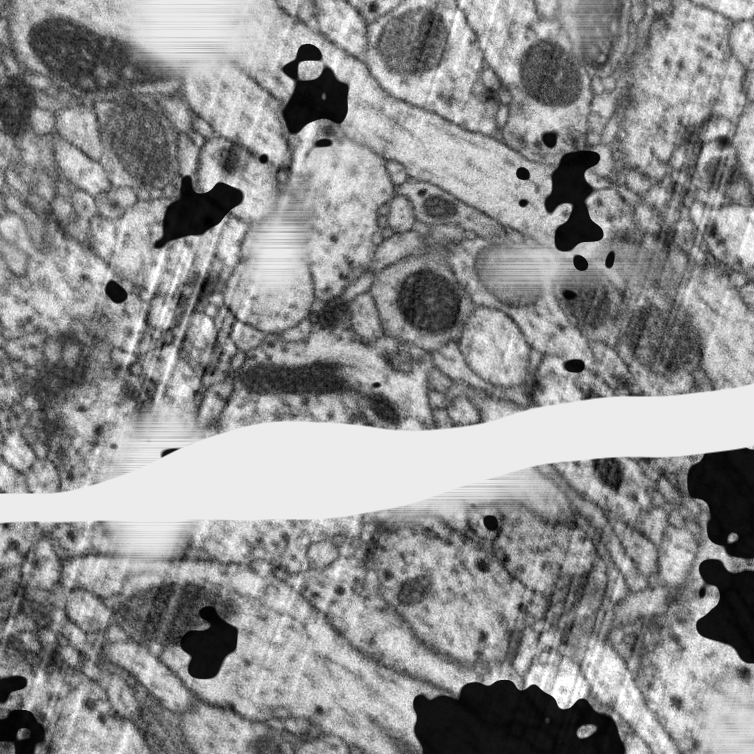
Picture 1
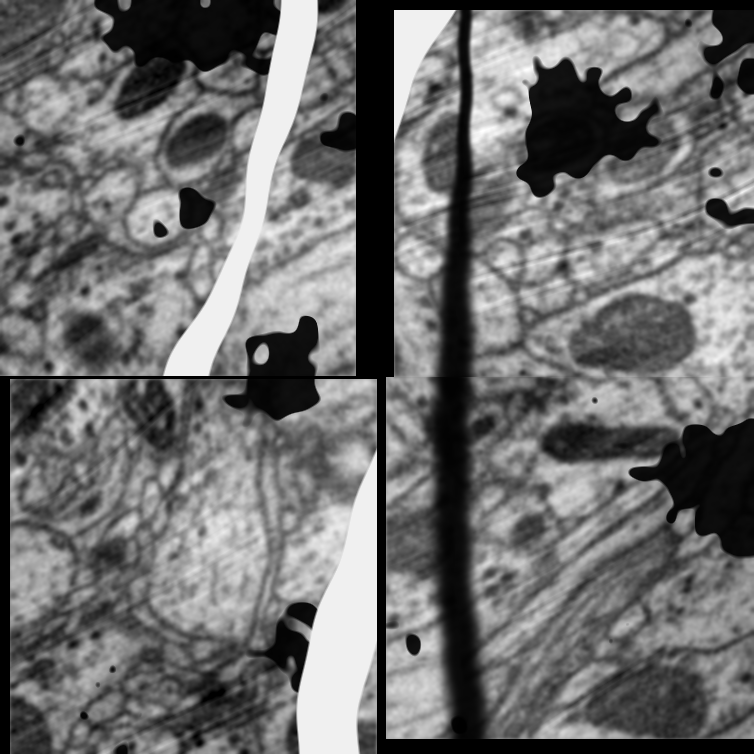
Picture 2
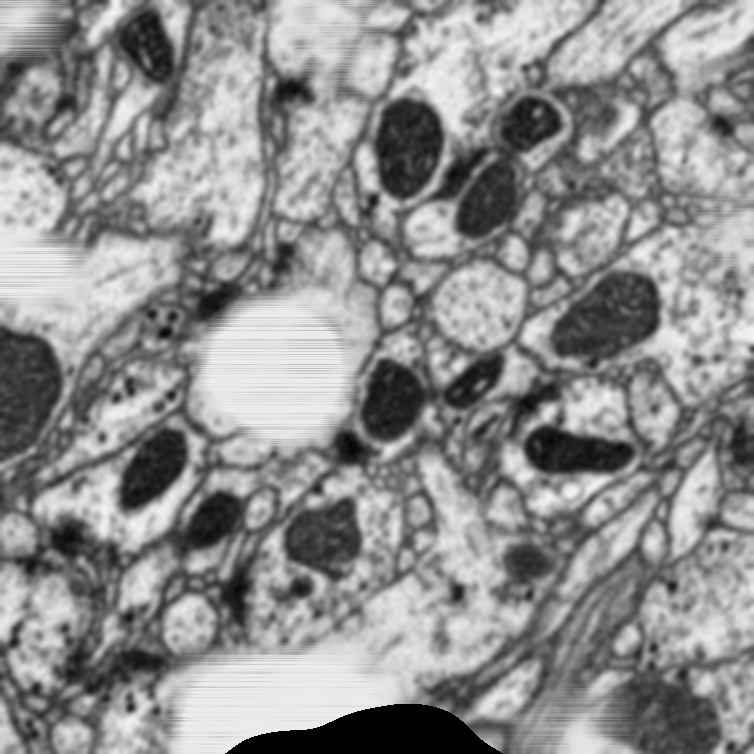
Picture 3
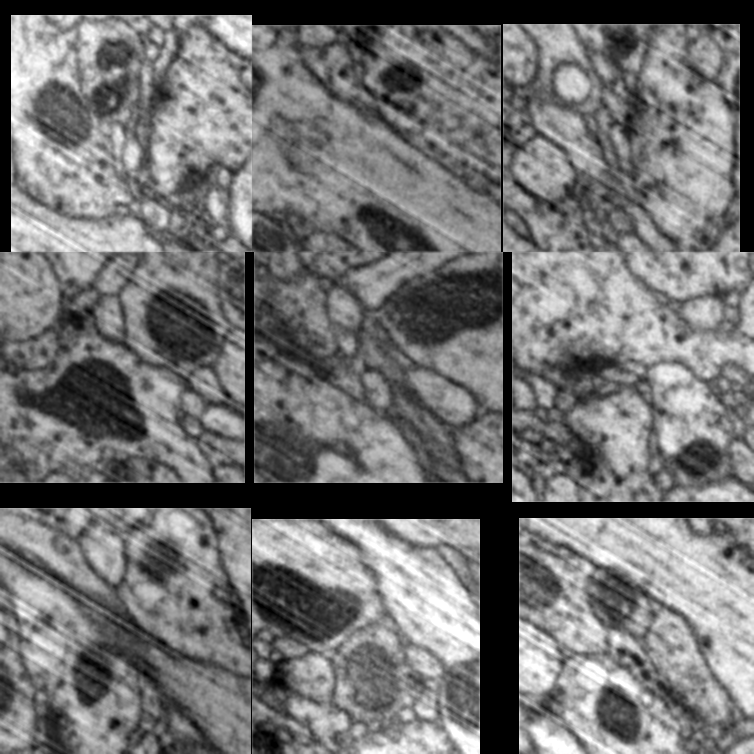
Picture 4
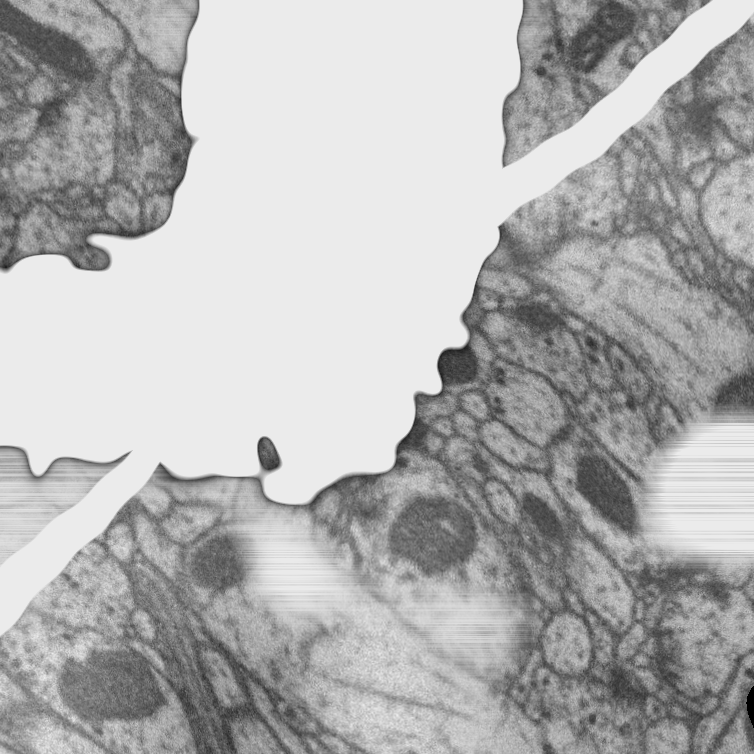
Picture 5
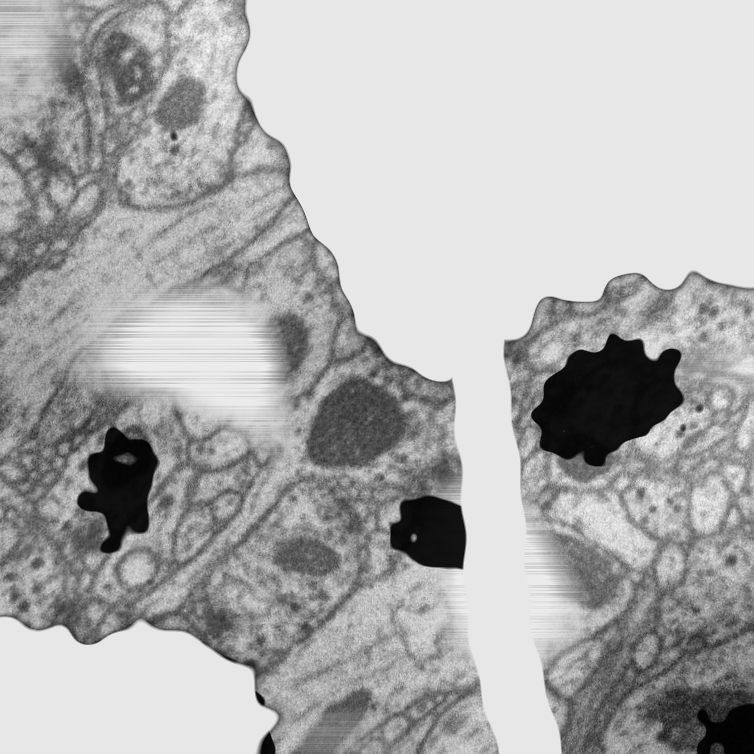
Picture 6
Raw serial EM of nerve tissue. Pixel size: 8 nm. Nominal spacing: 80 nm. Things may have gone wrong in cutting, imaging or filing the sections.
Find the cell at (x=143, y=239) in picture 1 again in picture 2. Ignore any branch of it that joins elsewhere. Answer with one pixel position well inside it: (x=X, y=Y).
(x=600, y=253)

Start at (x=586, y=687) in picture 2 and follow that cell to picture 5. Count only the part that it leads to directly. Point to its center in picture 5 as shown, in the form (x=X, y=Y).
(x=144, y=650)

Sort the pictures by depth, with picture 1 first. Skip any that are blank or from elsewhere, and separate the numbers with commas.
1, 4, 6, 5, 3, 2

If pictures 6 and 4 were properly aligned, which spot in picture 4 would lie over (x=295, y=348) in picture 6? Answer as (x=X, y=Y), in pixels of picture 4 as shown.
(x=159, y=321)

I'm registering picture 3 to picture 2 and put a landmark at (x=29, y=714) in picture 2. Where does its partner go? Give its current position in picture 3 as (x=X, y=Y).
(x=45, y=349)

